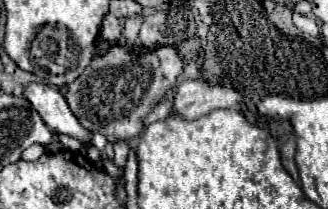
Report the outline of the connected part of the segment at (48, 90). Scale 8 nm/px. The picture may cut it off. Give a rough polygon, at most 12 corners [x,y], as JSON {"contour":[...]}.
{"contour":[[30,83],[24,97],[52,133],[88,143],[92,133],[72,115],[62,91]]}

